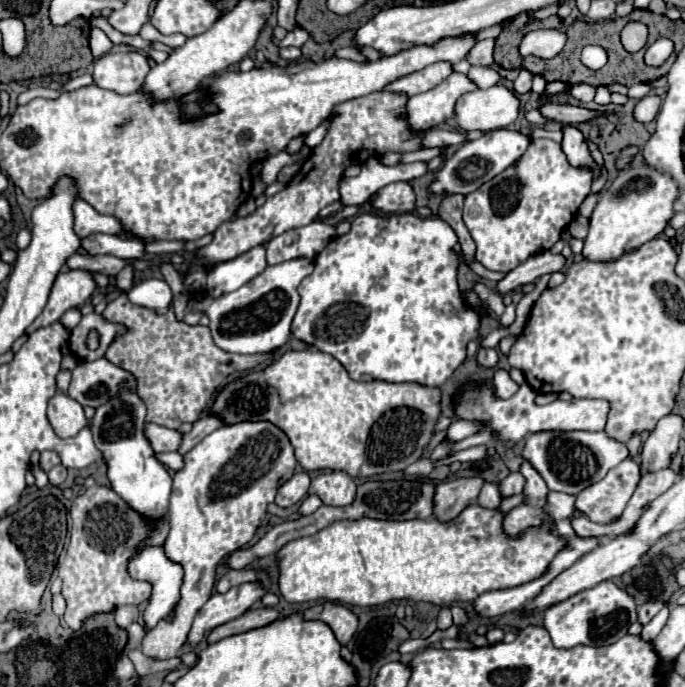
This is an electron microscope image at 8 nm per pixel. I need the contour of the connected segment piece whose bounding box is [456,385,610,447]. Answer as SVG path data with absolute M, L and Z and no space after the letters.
M468 385L466 391L456 399L458 419L484 419L488 427L496 431L496 437L502 439L508 447L524 439L528 433L536 431L602 431L606 427L606 417L610 411L610 403L604 399L570 399L570 401L552 401L548 405L534 403L534 389L520 387L510 399L496 399L494 389L490 387L474 387Z

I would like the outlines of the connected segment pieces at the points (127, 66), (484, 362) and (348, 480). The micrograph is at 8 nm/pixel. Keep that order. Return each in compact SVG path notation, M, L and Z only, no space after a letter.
M138 51L106 53L94 63L94 83L120 95L136 93L150 71L148 57Z
M480 349L476 359L478 359L478 365L480 365L480 367L492 369L492 367L496 367L496 363L498 363L498 353L496 353L494 349Z
M346 471L322 473L316 479L312 479L310 495L318 495L324 505L344 507L352 503L356 495L356 483Z

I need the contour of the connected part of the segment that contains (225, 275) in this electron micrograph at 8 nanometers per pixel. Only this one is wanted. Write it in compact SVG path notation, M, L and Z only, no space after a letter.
M258 245L258 249L250 249L250 253L242 253L242 257L236 257L234 261L216 265L216 269L208 273L208 293L212 297L230 293L242 287L258 273L262 273L264 267L266 267L266 249L264 245Z

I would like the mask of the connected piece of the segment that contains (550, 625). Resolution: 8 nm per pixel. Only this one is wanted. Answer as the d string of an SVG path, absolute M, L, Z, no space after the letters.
M602 581L596 587L580 591L544 611L544 627L548 629L552 643L560 649L570 649L574 645L610 645L624 637L636 619L638 613L634 597L616 587L612 581Z

